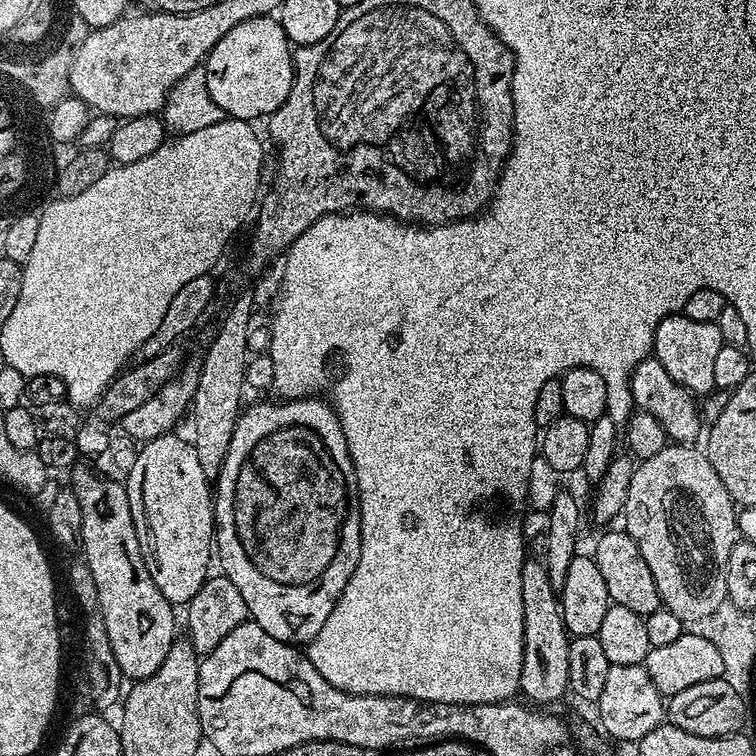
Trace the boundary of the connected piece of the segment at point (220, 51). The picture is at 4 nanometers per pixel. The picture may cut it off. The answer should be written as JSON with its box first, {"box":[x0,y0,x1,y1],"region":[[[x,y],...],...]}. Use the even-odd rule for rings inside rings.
{"box":[206,15,292,120],"region":[[[275,15],[250,18],[209,50],[206,57],[206,87],[210,98],[224,111],[225,117],[247,120],[271,116],[290,94],[292,53],[288,35]]]}

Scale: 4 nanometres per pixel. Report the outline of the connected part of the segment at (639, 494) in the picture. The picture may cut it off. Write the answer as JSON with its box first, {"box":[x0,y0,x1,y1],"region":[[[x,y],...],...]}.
{"box":[622,442,738,622],"region":[[[668,442],[653,457],[641,459],[633,470],[630,490],[627,491],[626,504],[622,513],[623,531],[627,532],[630,538],[634,538],[638,550],[642,550],[642,558],[646,558],[646,566],[650,566],[650,574],[654,574],[654,586],[658,586],[661,605],[669,608],[674,614],[678,614],[678,618],[685,622],[700,621],[725,607],[728,600],[726,562],[730,562],[730,550],[734,550],[738,539],[738,505],[727,493],[726,486],[722,484],[717,471],[714,470],[714,466],[708,460],[706,452],[699,447],[698,449],[692,447],[696,446],[688,442]]]}

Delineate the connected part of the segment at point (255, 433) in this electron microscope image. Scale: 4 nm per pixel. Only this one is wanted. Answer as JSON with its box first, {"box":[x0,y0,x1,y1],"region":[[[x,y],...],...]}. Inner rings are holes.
{"box":[214,398,362,646],"region":[[[305,398],[305,399],[302,399],[302,400],[284,400],[284,401],[283,401],[283,402],[276,402],[276,403],[280,403],[280,404],[252,404],[252,405],[250,405],[250,406],[249,406],[249,404],[248,404],[248,405],[247,405],[247,408],[246,408],[246,410],[244,410],[244,411],[241,411],[241,413],[240,413],[240,415],[239,415],[239,416],[238,416],[238,418],[237,418],[237,424],[236,424],[236,425],[235,425],[235,426],[234,426],[234,432],[233,432],[233,440],[232,440],[232,441],[231,441],[231,442],[230,442],[230,448],[229,448],[229,450],[228,450],[228,451],[227,451],[227,453],[226,453],[226,458],[225,458],[225,462],[223,462],[223,463],[222,463],[222,468],[221,468],[221,472],[220,472],[220,474],[219,474],[219,476],[217,476],[217,477],[216,477],[216,479],[215,479],[215,480],[214,480],[214,515],[215,515],[215,517],[216,517],[216,527],[215,527],[215,529],[214,529],[214,552],[215,552],[215,555],[216,555],[216,556],[217,556],[217,557],[218,557],[218,564],[219,564],[219,560],[220,560],[220,568],[219,568],[219,571],[220,571],[220,572],[221,572],[221,573],[222,573],[222,575],[224,575],[224,576],[225,576],[225,577],[226,577],[226,578],[230,578],[230,582],[234,582],[234,586],[238,586],[238,591],[239,591],[239,592],[241,592],[241,593],[242,593],[242,599],[243,599],[243,600],[244,600],[244,601],[245,601],[245,602],[246,602],[246,610],[247,610],[247,611],[248,611],[248,615],[249,615],[249,617],[250,617],[250,619],[252,619],[252,621],[254,621],[254,623],[255,623],[255,624],[257,624],[257,625],[258,625],[258,626],[262,626],[262,630],[266,630],[266,634],[270,634],[270,638],[278,638],[278,639],[279,639],[279,640],[281,640],[281,641],[282,641],[282,642],[286,642],[286,643],[287,643],[287,644],[290,644],[290,645],[293,645],[293,646],[304,646],[304,645],[307,645],[307,643],[308,643],[308,641],[309,641],[309,640],[313,640],[313,638],[314,638],[314,637],[316,637],[316,635],[317,635],[317,634],[318,634],[318,630],[322,630],[322,626],[323,626],[323,624],[325,624],[325,623],[326,623],[326,618],[330,618],[330,610],[334,610],[334,606],[335,606],[335,605],[336,605],[336,603],[337,603],[337,602],[338,602],[338,598],[339,598],[339,597],[340,597],[340,595],[341,595],[341,594],[342,594],[342,590],[346,590],[346,582],[350,582],[350,574],[354,574],[354,566],[358,566],[358,558],[359,558],[359,557],[360,557],[360,551],[361,551],[361,550],[362,550],[362,522],[361,522],[361,521],[360,521],[360,491],[359,491],[359,490],[358,490],[358,482],[357,482],[357,481],[356,481],[356,475],[355,475],[355,474],[354,474],[354,462],[353,462],[353,461],[352,461],[352,459],[351,459],[351,458],[350,458],[350,450],[349,450],[349,449],[348,449],[348,447],[347,447],[347,446],[346,446],[346,434],[342,434],[342,426],[341,426],[341,425],[340,425],[340,423],[339,423],[339,422],[338,422],[338,418],[337,418],[337,417],[336,417],[336,411],[335,411],[335,410],[334,410],[334,409],[332,409],[332,406],[331,406],[331,403],[329,403],[329,401],[328,401],[328,400],[327,400],[327,399],[324,399],[324,398]]]}

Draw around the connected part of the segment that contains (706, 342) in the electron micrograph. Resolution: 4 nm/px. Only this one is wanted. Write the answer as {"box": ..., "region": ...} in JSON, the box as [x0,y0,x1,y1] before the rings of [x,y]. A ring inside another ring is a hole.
{"box":[652,314,724,394],"region":[[[682,314],[668,316],[656,327],[656,337],[652,343],[654,358],[666,366],[666,374],[674,378],[687,392],[707,394],[716,388],[714,365],[718,350],[724,345],[722,330],[710,322],[694,322]]]}

